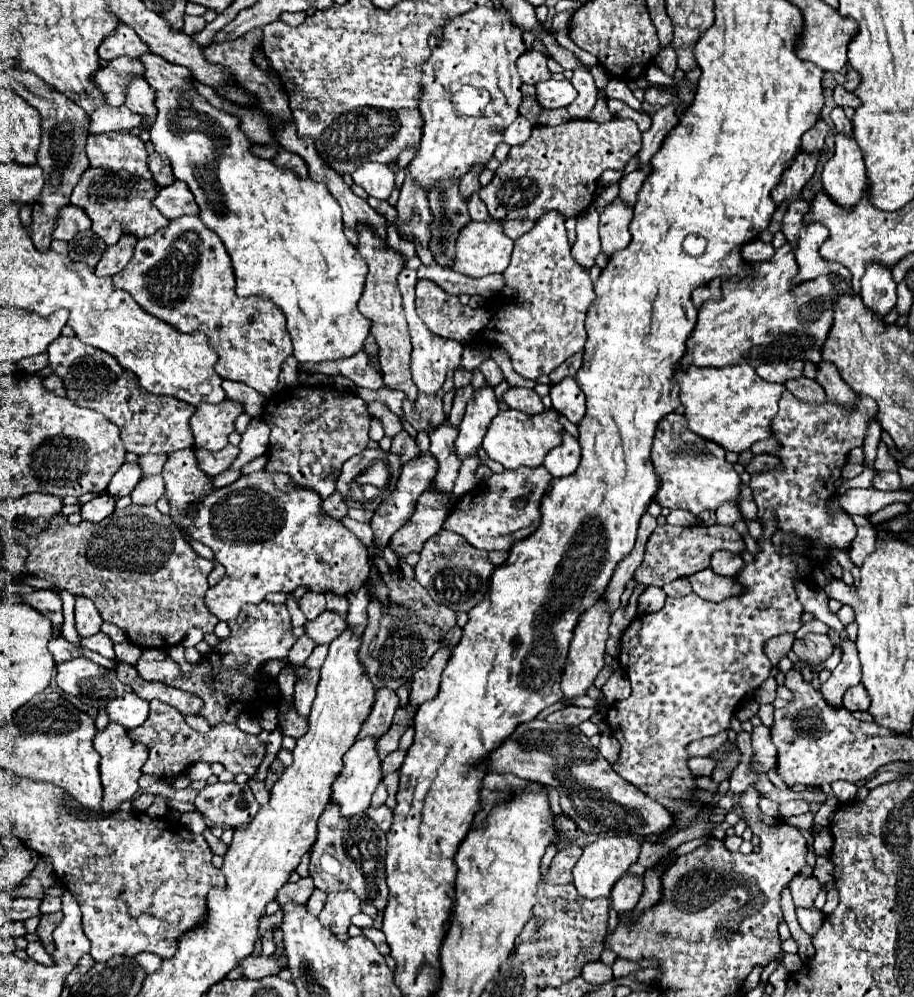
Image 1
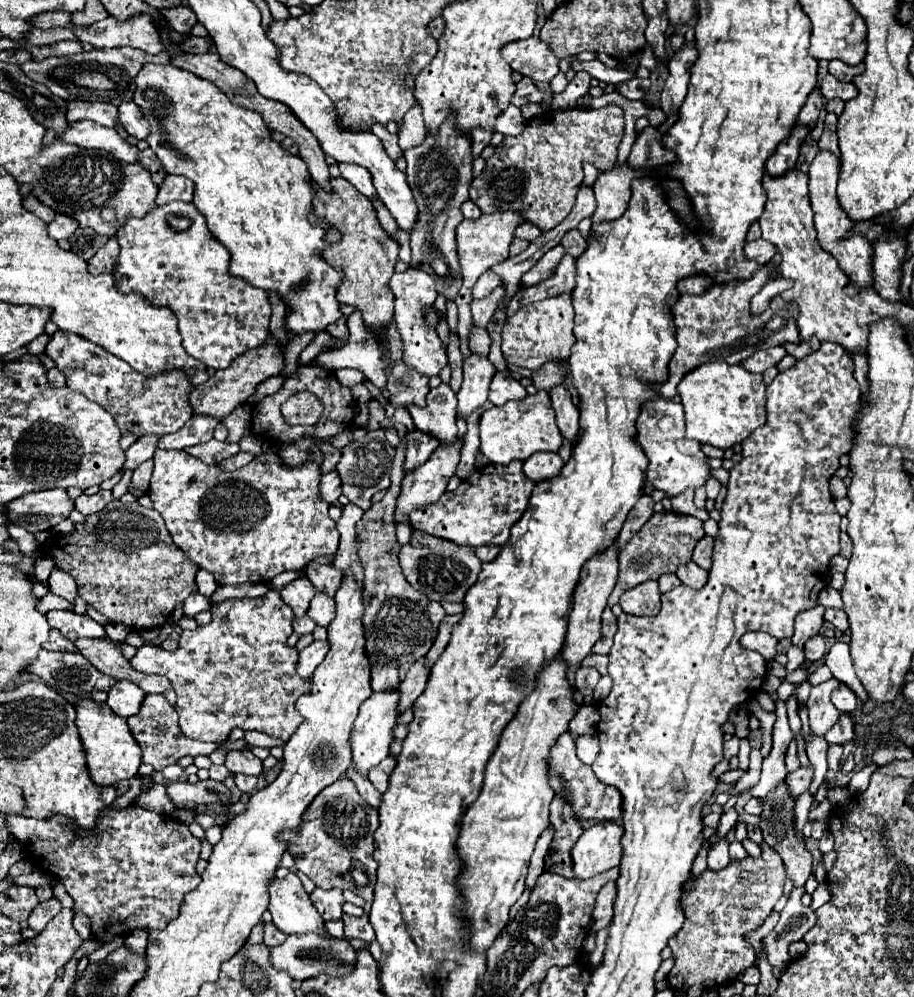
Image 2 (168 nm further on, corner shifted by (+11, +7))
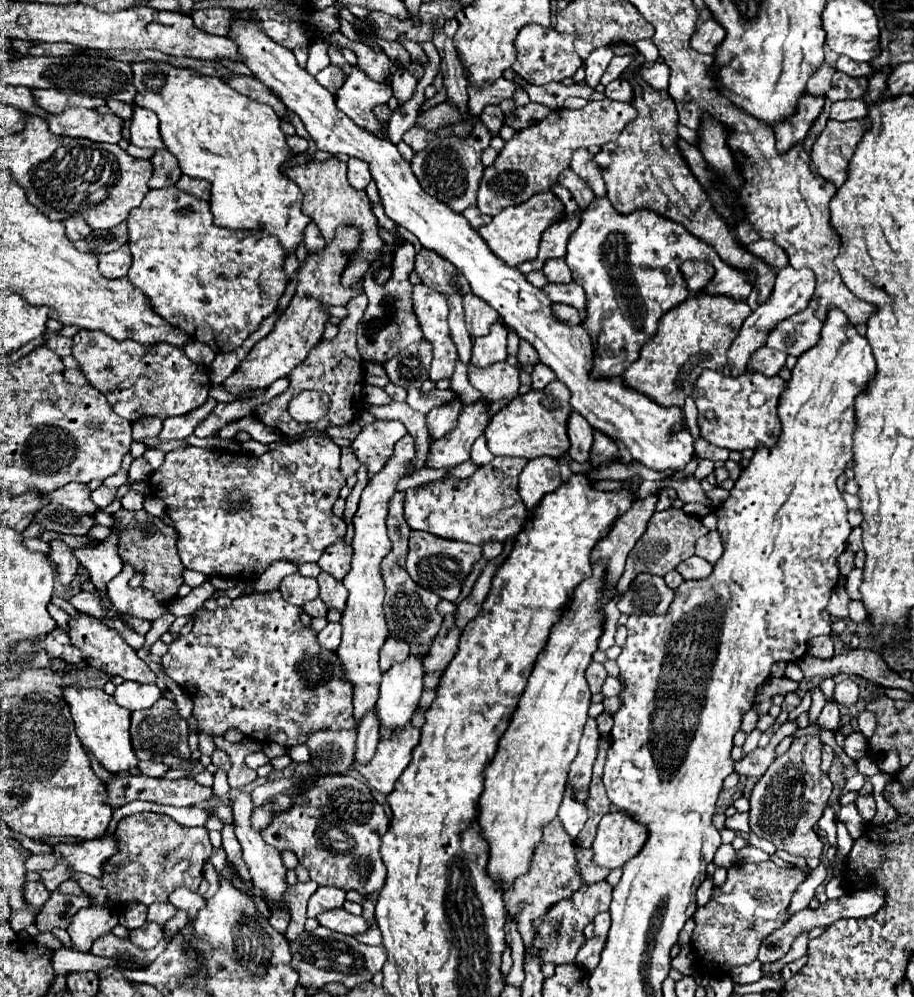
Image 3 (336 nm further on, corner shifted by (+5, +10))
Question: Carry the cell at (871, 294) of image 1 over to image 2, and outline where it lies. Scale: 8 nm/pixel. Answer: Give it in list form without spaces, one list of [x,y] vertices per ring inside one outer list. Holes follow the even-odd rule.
[[[819,152],[809,166],[809,196],[811,196],[811,208],[815,212],[815,230],[817,240],[823,250],[833,254],[837,262],[841,264],[841,270],[847,272],[847,276],[853,280],[857,288],[869,288],[873,284],[871,278],[871,264],[873,264],[873,246],[865,236],[849,234],[853,228],[853,222],[845,216],[845,210],[837,204],[837,176],[841,174],[841,162],[831,152]]]

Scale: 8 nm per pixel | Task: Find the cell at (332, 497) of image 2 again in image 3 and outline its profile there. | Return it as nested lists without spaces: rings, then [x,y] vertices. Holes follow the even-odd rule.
[[[343,447],[343,449],[341,449],[341,467],[339,467],[339,469],[343,471],[343,477],[345,477],[345,479],[357,473],[359,463],[357,463],[351,447]]]

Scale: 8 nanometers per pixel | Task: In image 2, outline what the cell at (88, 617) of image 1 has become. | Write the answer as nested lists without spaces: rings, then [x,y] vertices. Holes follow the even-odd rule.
[[[53,568],[51,576],[47,580],[47,586],[53,594],[61,594],[63,598],[69,598],[73,602],[73,596],[77,594],[77,584],[73,576],[61,568]]]

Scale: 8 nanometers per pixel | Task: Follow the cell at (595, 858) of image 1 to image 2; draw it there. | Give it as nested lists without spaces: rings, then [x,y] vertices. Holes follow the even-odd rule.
[[[599,822],[587,828],[571,852],[577,878],[591,878],[619,866],[623,854],[621,836],[623,828],[617,822]]]

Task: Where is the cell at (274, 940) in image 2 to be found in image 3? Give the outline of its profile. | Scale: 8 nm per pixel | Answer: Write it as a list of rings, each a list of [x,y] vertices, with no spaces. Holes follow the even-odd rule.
[[[313,881],[298,882],[291,885],[289,891],[285,893],[285,901],[289,905],[290,913],[289,927],[283,933],[287,941],[293,941],[305,929],[307,904],[311,895],[315,893],[315,889],[317,889],[317,885]]]

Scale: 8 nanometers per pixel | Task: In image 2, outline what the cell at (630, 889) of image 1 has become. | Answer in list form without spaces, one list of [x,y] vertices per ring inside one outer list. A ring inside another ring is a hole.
[[[607,882],[599,894],[597,894],[597,902],[595,902],[595,910],[593,910],[593,924],[591,930],[599,932],[601,928],[609,926],[611,918],[613,918],[613,900],[615,900],[615,882]]]

